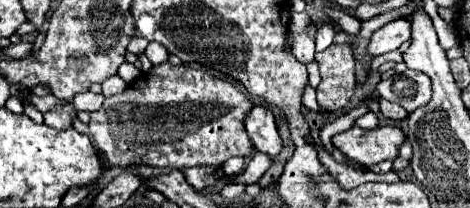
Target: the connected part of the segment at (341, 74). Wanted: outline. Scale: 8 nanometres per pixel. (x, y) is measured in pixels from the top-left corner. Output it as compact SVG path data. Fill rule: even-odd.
M333 43L323 53L315 53L315 61L321 69L317 103L329 113L343 109L355 91L355 57L351 45Z

